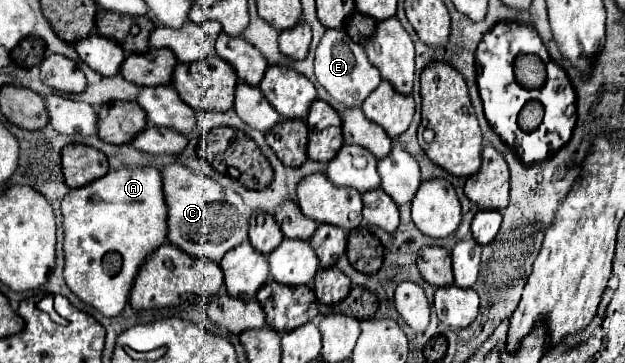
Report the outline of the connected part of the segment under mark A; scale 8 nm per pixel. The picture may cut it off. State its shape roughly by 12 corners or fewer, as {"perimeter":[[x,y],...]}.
{"perimeter":[[154,166],[62,200],[64,280],[104,316],[166,240]]}

